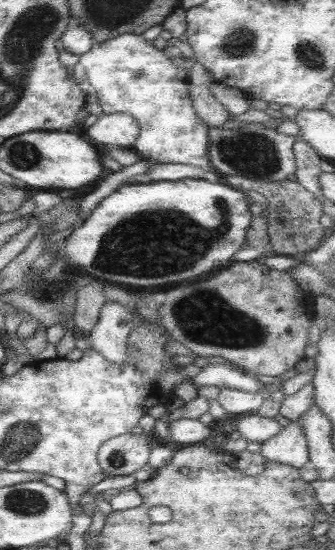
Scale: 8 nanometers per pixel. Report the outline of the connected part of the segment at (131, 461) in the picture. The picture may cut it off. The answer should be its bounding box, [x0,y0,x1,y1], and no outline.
[96,434,150,477]

